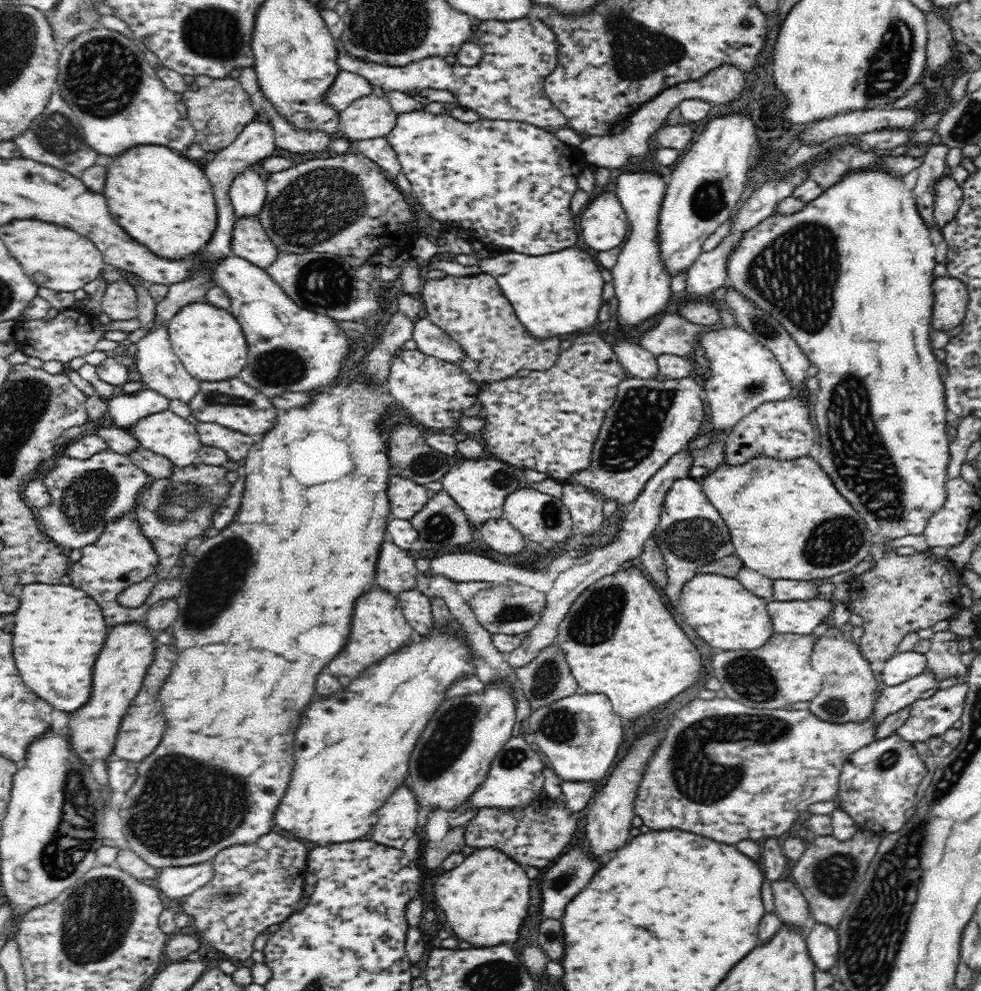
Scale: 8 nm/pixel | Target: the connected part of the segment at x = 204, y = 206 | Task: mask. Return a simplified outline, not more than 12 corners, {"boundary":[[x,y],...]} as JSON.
{"boundary":[[154,144],[108,164],[112,218],[170,260],[216,228],[200,166]]}

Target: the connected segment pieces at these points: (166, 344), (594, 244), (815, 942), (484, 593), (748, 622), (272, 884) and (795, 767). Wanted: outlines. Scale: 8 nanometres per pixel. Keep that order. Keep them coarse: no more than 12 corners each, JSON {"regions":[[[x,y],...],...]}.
{"regions":[[[168,322],[136,343],[143,386],[187,405],[200,381],[173,351]],[[614,193],[601,194],[580,218],[596,252],[622,246],[629,220]],[[816,923],[804,940],[815,969],[833,972],[836,930]],[[512,580],[468,602],[492,634],[532,630],[545,592]],[[694,576],[679,600],[716,652],[764,648],[768,600],[736,578]],[[272,831],[223,849],[182,904],[230,958],[295,912],[308,853]],[[884,688],[867,721],[692,700],[634,814],[716,842],[842,811],[847,755],[937,688]]]}

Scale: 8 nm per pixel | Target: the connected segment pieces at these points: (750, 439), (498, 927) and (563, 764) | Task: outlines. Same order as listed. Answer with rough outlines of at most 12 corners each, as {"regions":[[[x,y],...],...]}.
{"regions":[[[806,399],[761,404],[724,443],[722,464],[793,461],[814,446]],[[490,847],[434,896],[471,948],[520,938],[533,883]],[[604,694],[531,711],[526,730],[564,782],[606,776],[624,740]]]}

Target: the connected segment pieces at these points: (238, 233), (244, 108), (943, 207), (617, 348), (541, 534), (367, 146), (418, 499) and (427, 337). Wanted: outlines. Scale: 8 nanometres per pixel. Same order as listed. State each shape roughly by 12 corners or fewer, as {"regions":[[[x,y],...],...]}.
{"regions":[[[258,216],[235,222],[230,249],[265,269],[280,252]],[[195,77],[182,96],[195,142],[226,148],[258,113],[241,82]],[[952,176],[934,181],[932,207],[939,227],[952,220],[962,187]],[[621,339],[613,346],[627,376],[656,379],[657,357]],[[524,484],[503,518],[534,546],[576,533],[559,497]],[[386,137],[358,140],[361,152],[389,178],[401,165]],[[390,475],[392,516],[411,521],[432,494],[416,481]],[[428,318],[415,320],[413,339],[428,356],[456,364],[460,344]]]}

